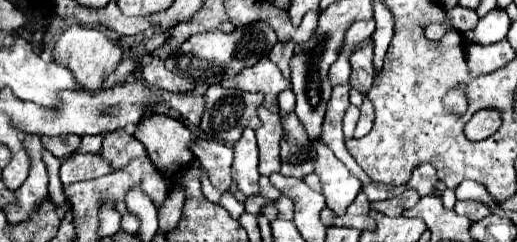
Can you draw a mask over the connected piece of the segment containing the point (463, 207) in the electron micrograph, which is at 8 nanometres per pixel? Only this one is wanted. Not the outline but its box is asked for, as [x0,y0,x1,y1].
[454,201,490,223]

